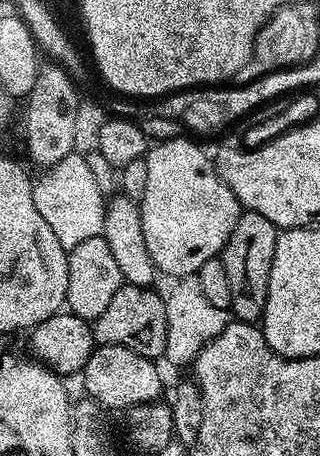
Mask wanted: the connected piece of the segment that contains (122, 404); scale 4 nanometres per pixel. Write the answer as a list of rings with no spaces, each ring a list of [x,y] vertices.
[[[96,345],[90,359],[86,359],[82,370],[84,389],[92,401],[97,401],[104,409],[127,411],[133,405],[145,405],[161,400],[164,385],[160,382],[157,362],[151,357],[143,357],[126,347],[117,345]]]

